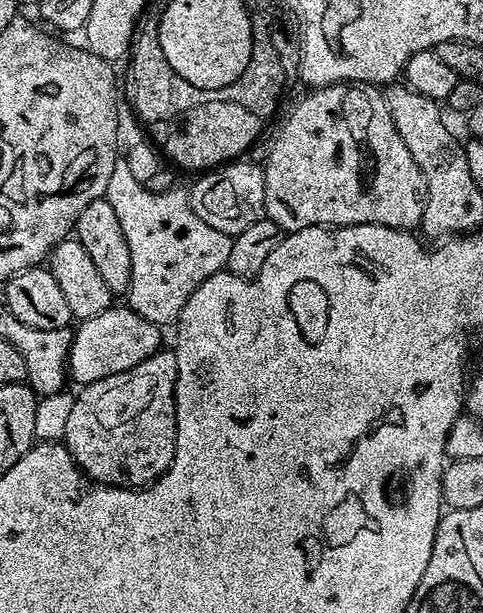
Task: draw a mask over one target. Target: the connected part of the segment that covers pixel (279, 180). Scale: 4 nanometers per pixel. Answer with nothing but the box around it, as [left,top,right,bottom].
[262,83,428,231]

